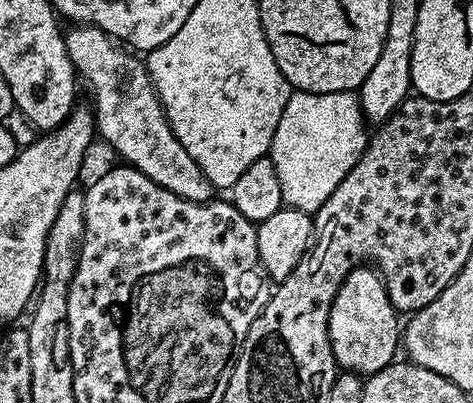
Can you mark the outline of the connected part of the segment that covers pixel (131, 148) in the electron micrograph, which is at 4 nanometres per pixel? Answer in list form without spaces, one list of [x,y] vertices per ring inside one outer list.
[[[75,24],[66,31],[67,51],[69,60],[75,66],[75,73],[87,85],[91,93],[90,101],[93,103],[95,112],[95,129],[100,139],[104,138],[117,153],[122,161],[134,170],[140,170],[149,180],[161,184],[161,188],[169,188],[177,196],[194,202],[209,202],[213,198],[213,187],[211,181],[201,172],[197,160],[185,152],[181,140],[173,132],[173,128],[167,119],[167,113],[163,111],[163,105],[159,103],[159,93],[151,82],[151,75],[147,73],[147,67],[142,61],[134,58],[136,55],[130,49],[124,48],[111,35],[98,30],[95,26],[86,24]]]

